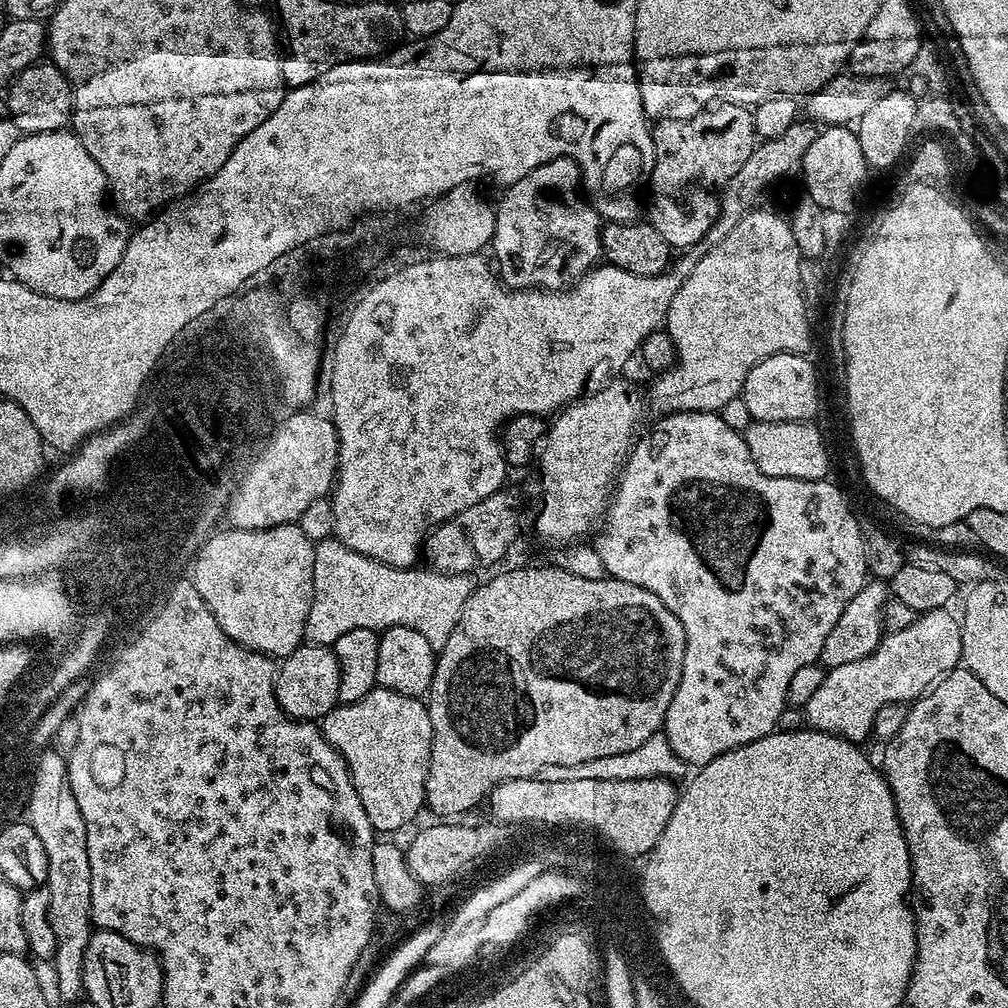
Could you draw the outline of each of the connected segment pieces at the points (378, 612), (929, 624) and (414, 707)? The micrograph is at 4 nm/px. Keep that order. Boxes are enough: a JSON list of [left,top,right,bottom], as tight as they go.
[[304,538,477,654],[802,608,961,742],[322,686,432,833]]

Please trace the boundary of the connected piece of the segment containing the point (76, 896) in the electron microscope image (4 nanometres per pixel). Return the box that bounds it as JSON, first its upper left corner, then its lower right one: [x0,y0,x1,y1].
[27,750,94,1000]

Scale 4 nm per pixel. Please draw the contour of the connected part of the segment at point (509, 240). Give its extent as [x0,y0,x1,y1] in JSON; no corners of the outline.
[490,158,602,290]

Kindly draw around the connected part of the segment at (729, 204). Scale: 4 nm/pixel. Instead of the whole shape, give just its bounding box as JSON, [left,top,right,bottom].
[703,118,822,247]

